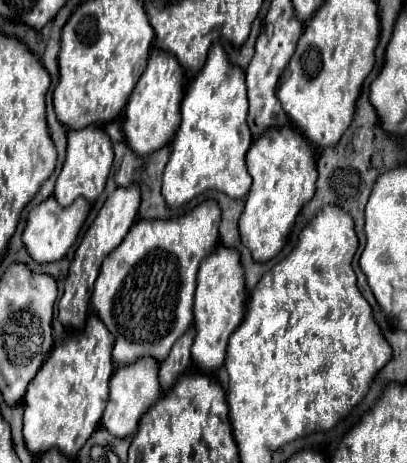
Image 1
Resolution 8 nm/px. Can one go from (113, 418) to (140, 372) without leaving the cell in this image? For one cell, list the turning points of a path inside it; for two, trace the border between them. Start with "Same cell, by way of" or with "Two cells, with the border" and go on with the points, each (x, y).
Same cell, by way of (127, 395)

